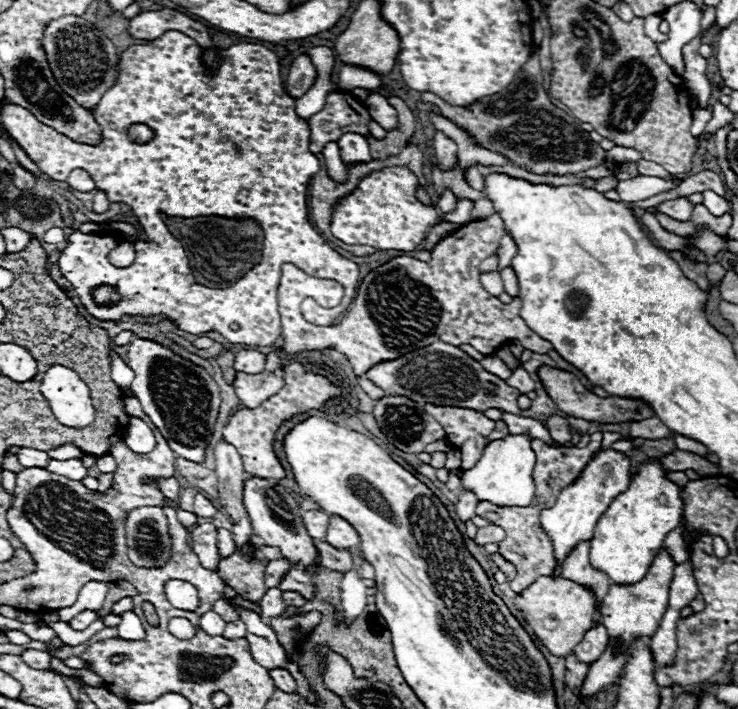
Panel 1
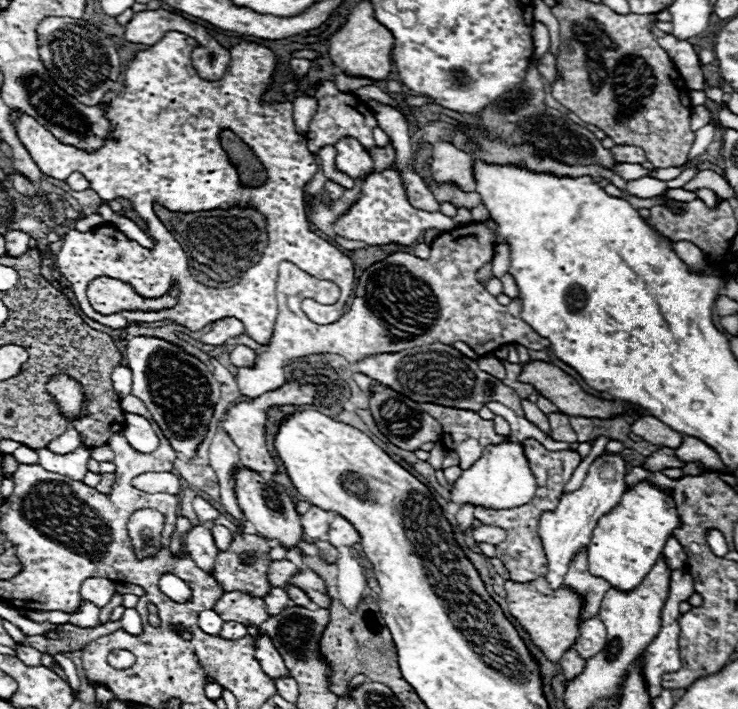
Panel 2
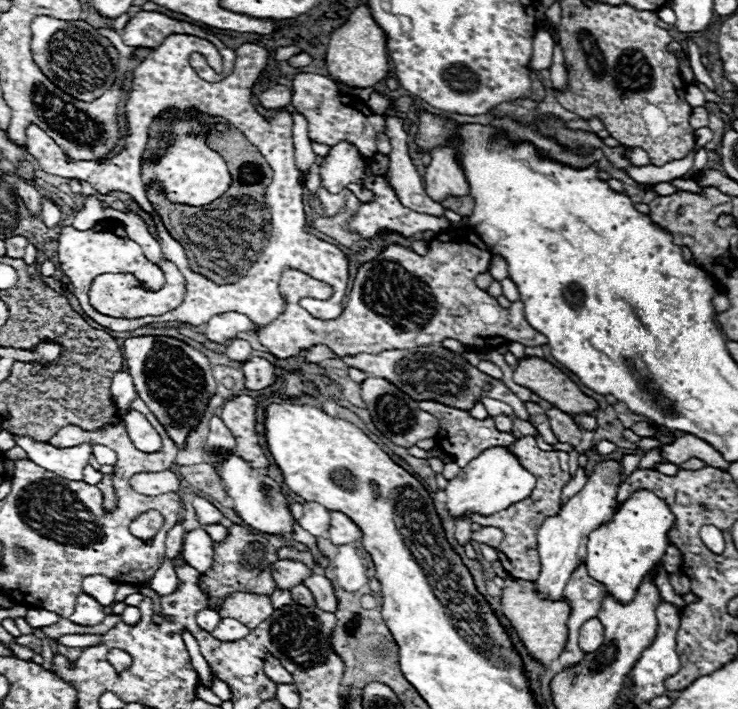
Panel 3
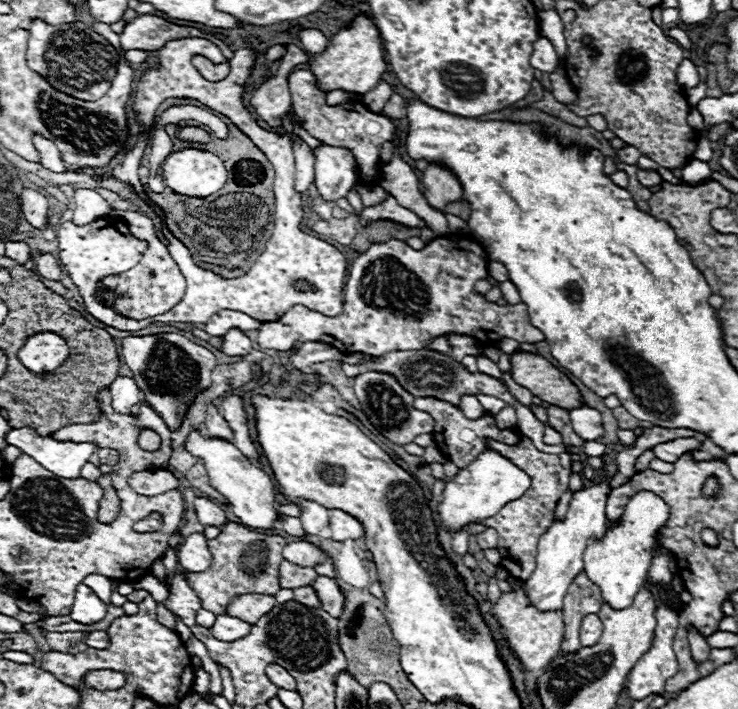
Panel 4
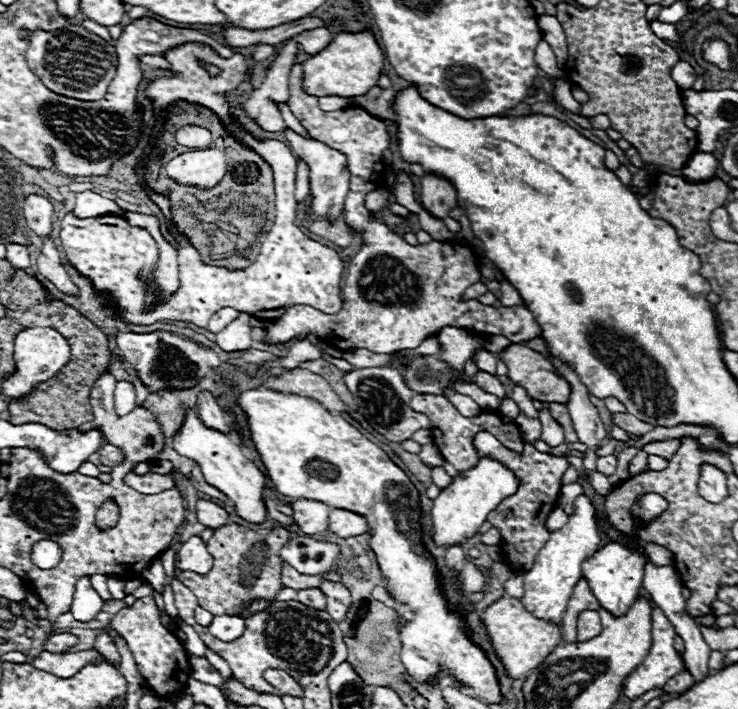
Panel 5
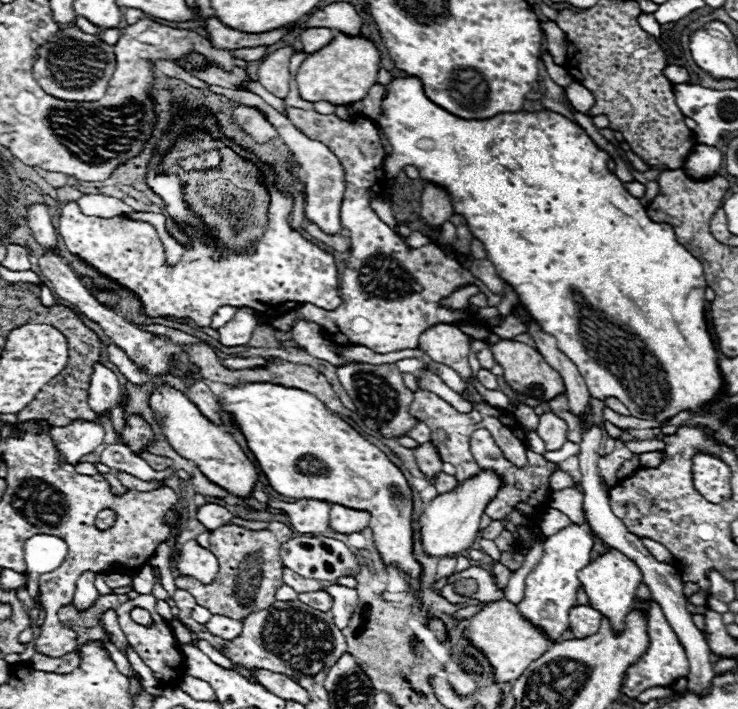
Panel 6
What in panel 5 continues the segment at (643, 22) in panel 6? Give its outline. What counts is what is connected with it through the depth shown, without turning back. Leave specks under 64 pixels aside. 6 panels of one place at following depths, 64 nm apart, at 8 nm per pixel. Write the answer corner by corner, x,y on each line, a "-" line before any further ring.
650,20
648,22
650,24
650,30
658,36
658,38
670,38
670,36
678,36
678,32
676,32
676,28
674,26
670,26
670,24
662,24
662,22
658,22
658,20

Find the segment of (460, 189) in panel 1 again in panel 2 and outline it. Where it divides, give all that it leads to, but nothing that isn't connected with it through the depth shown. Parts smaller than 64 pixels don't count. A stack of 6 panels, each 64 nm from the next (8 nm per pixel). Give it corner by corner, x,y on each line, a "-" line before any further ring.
430,184
430,188
434,192
434,198
440,204
442,202
450,202
456,208
468,208
468,210
472,210
474,206
480,204
480,196
476,192
462,192
458,188
454,188
454,186
442,186
442,188
438,188
434,184

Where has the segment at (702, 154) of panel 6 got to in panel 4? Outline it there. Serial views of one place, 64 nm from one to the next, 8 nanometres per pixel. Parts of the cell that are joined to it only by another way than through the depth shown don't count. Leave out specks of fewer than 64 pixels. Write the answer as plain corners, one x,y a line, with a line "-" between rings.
690,158
690,162
682,170
682,180
690,182
690,184
700,184
700,182
706,182
710,178
710,174
712,174
712,170
710,170
708,162

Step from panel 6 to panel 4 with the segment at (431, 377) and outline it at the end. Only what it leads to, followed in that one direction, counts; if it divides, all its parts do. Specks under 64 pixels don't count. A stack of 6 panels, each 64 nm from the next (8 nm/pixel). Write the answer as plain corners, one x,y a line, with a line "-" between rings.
462,396
460,398
460,410
464,412
466,418
480,418
484,416
484,408
480,406
480,402
474,396

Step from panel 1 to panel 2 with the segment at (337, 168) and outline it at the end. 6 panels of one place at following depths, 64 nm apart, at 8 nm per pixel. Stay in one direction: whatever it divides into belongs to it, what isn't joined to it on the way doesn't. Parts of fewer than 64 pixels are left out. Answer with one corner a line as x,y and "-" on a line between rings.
324,146
324,148
320,148
320,150
316,152
316,156
318,156
318,160
320,160
320,166
322,166
326,178
330,178
330,180
342,184
344,188
354,188
354,180
350,180
350,178
346,178
344,174
340,174
340,172
334,170
334,156
336,156
336,148
334,148
334,146

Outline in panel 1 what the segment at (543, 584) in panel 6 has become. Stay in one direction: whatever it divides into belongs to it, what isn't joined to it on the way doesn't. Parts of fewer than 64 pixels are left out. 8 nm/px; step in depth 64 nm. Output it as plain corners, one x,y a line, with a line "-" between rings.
604,450
600,452
582,472
582,478
576,484
570,484
562,490
562,496
558,496
554,508
540,512
540,524
548,538
554,544
554,558
556,568
552,576
562,576
562,566
566,556
572,552
572,548
578,546
578,542
590,540
594,526
598,524
600,516
608,510
610,502
622,494
630,484
630,460
626,454
616,450

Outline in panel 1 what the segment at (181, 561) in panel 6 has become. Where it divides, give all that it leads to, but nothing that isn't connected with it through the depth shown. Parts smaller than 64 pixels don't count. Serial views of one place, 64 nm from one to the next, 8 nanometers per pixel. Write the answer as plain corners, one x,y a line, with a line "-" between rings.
198,524
190,530
190,546
198,556
200,564
208,570
216,570
220,554
216,548
216,526
214,524

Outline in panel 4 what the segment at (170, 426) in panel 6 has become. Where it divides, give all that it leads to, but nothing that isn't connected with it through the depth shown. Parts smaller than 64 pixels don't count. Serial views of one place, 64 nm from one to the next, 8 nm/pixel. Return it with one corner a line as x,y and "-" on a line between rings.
192,430
188,434
184,448
206,466
210,484
228,498
234,508
234,514
242,520
242,524
252,528
272,528
272,522
276,520
276,508
274,482
268,474
256,468
232,442
220,438
204,438
198,430

